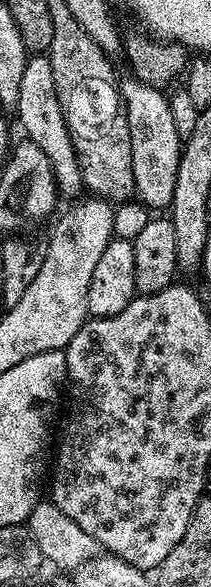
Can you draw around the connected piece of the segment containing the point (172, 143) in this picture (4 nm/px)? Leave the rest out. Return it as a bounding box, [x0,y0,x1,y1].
[119,77,182,209]

